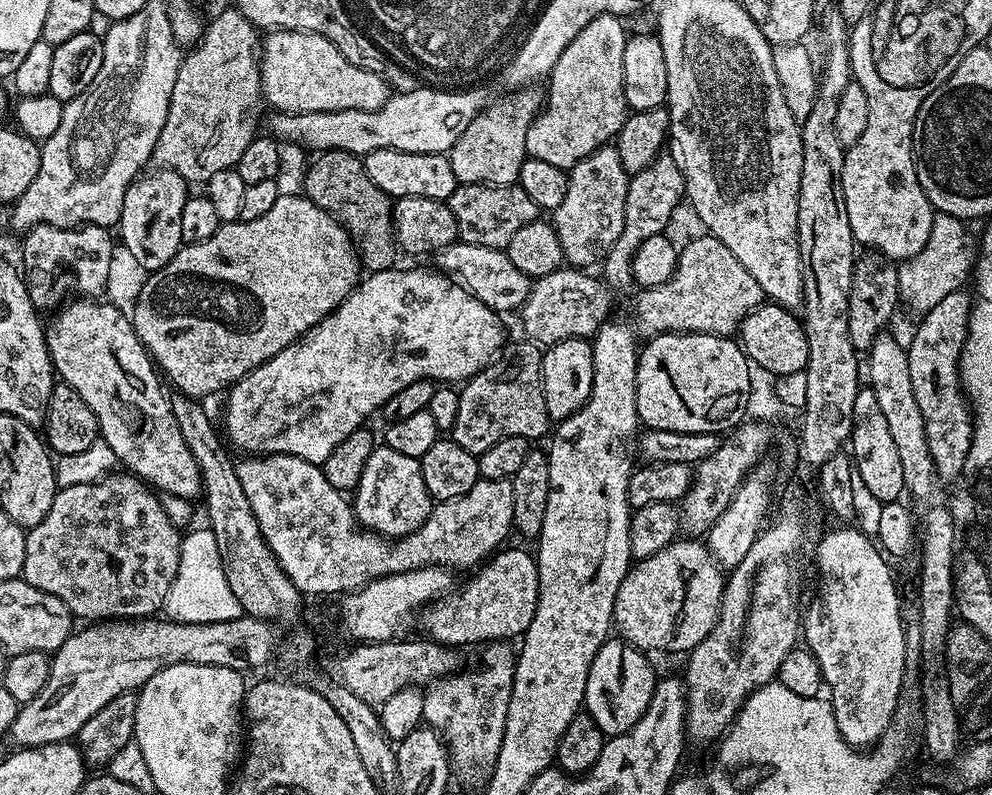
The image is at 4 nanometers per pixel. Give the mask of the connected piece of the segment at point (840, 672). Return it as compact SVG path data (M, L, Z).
M856 526L826 533L816 548L820 593L813 598L808 613L802 616L802 640L814 658L818 658L827 691L832 691L830 703L838 730L844 741L857 750L867 749L867 744L879 745L893 727L896 707L902 699L904 667L908 664L908 640L904 637L904 620L900 617L900 596L887 562L873 537Z

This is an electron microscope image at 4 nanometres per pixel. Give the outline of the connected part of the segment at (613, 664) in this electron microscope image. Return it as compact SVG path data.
M609 638L598 650L590 666L583 707L605 737L611 738L629 732L638 718L642 718L646 706L650 706L658 676L657 673L652 673L652 664L644 656L647 655L635 644L623 638Z

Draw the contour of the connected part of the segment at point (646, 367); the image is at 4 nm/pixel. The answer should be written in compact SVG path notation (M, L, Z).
M661 332L651 339L645 348L643 345L639 349L636 375L636 405L645 429L720 434L723 428L735 429L745 419L750 397L749 359L735 339L711 336L708 332Z

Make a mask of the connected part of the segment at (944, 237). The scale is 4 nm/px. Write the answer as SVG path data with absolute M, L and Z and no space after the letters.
M936 212L932 217L930 238L926 246L922 248L918 255L912 256L911 259L903 261L898 267L899 274L899 292L901 301L914 302L922 304L924 308L936 305L946 298L952 292L961 291L966 285L965 282L970 276L970 268L974 266L974 256L968 253L968 238L966 236L967 225L957 219L954 215L948 215L945 212Z

